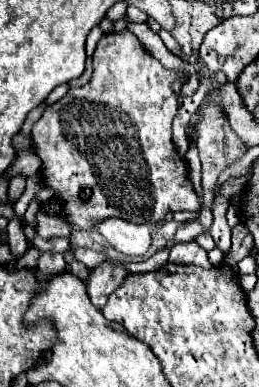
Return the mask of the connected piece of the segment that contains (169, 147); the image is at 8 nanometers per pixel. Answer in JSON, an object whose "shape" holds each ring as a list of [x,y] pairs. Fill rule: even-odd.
{"shape":[[[123,31],[123,33],[107,33],[101,37],[101,41],[97,43],[97,49],[93,53],[93,77],[87,85],[79,87],[79,89],[69,89],[67,95],[57,101],[53,107],[47,107],[41,115],[41,119],[33,125],[31,131],[31,141],[33,141],[33,151],[37,153],[37,157],[43,163],[43,185],[55,191],[55,197],[63,203],[63,215],[65,219],[75,227],[75,229],[93,229],[95,223],[109,219],[109,217],[119,217],[119,219],[127,219],[129,223],[161,223],[163,217],[167,213],[175,213],[175,211],[199,211],[201,203],[199,203],[199,195],[193,187],[193,183],[189,181],[189,173],[187,173],[187,165],[185,159],[177,153],[173,141],[171,141],[171,121],[177,115],[177,93],[173,91],[173,83],[181,77],[189,77],[187,71],[177,71],[177,69],[165,69],[143,45],[141,41],[131,33],[131,31]],[[83,189],[91,189],[91,197],[83,199],[81,193]]]}

